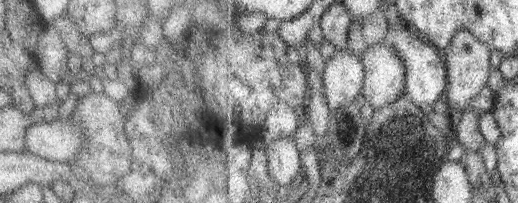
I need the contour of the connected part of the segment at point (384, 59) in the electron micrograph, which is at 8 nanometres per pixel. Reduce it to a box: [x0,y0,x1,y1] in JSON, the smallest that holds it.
[363,40,406,108]

